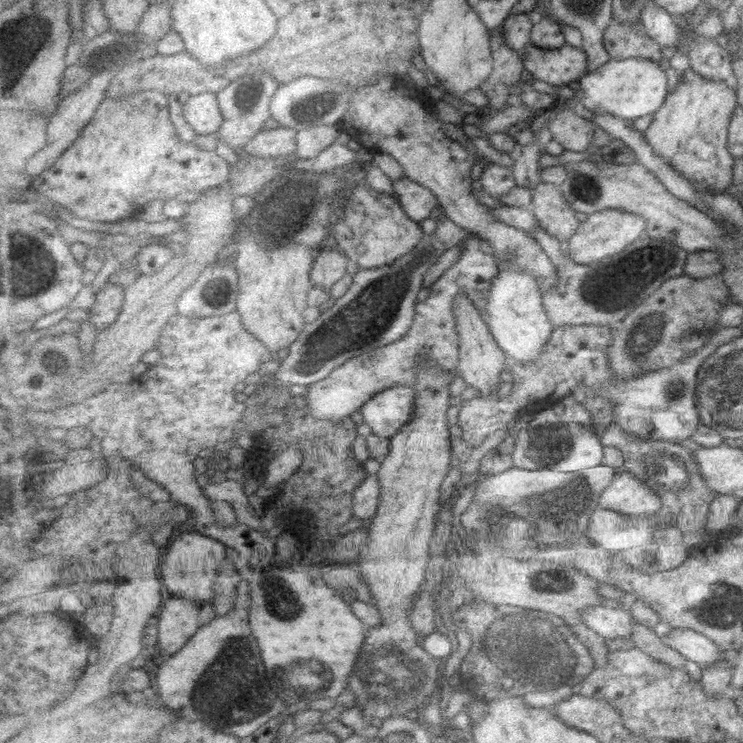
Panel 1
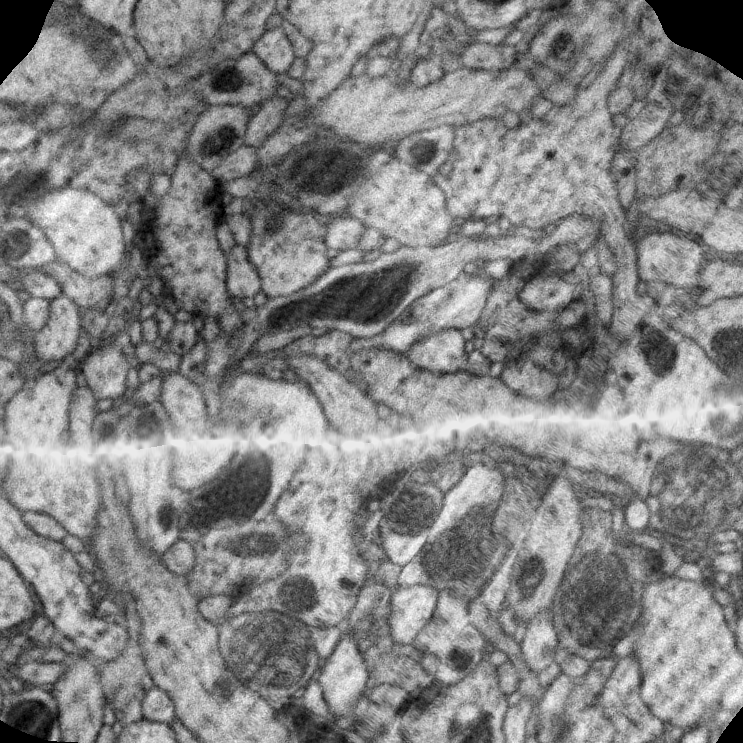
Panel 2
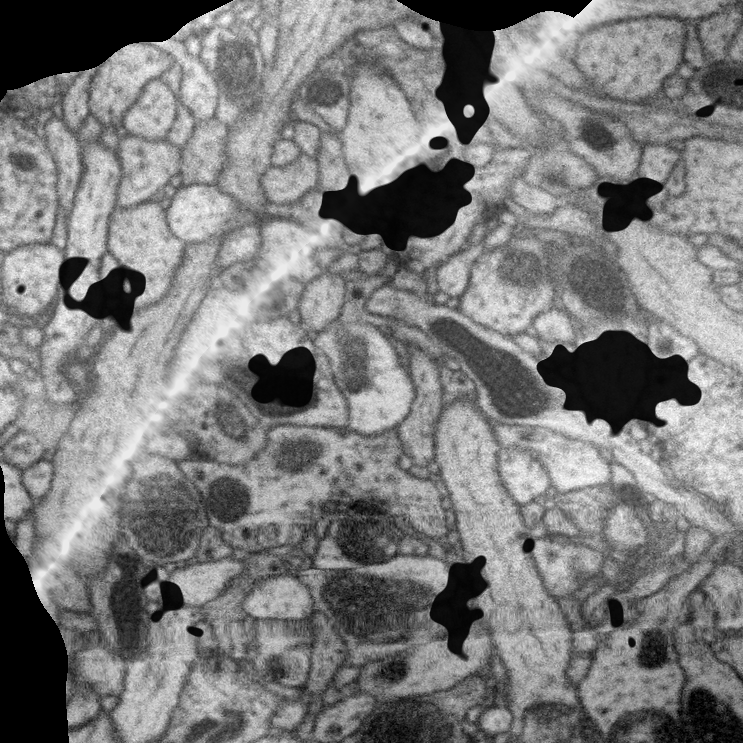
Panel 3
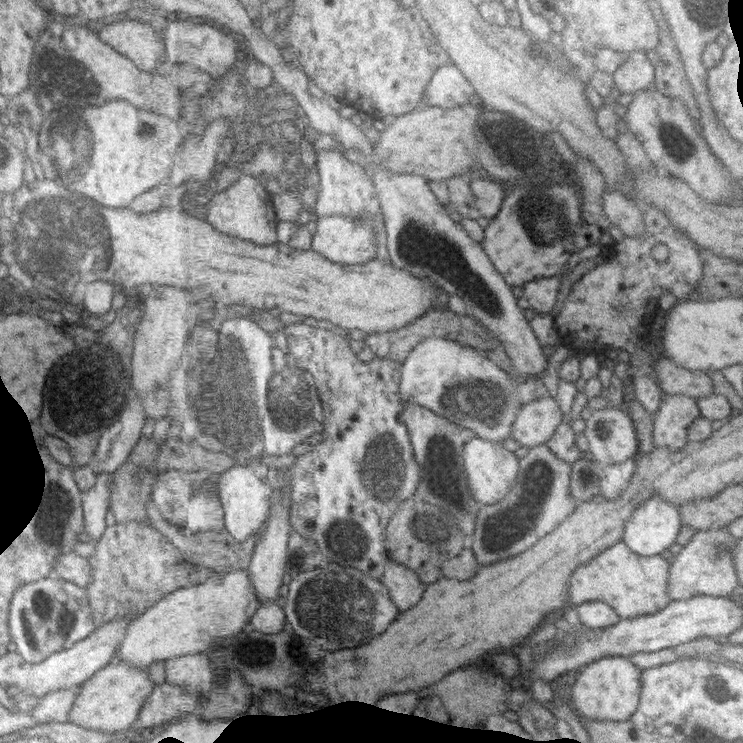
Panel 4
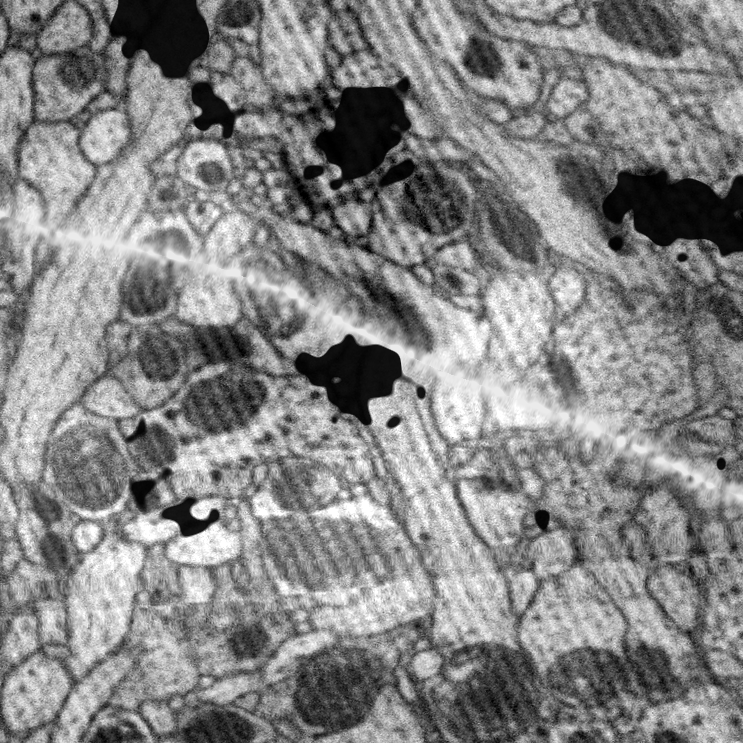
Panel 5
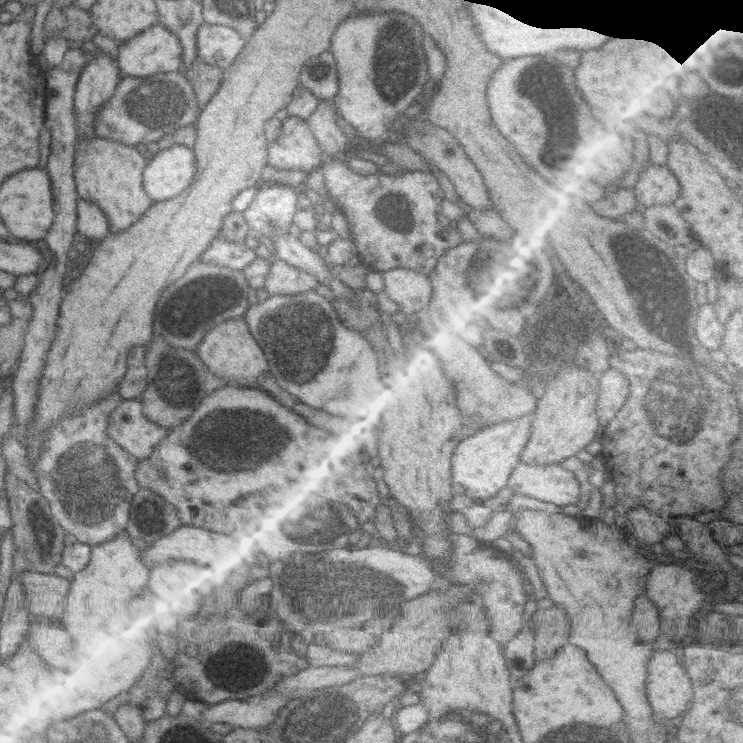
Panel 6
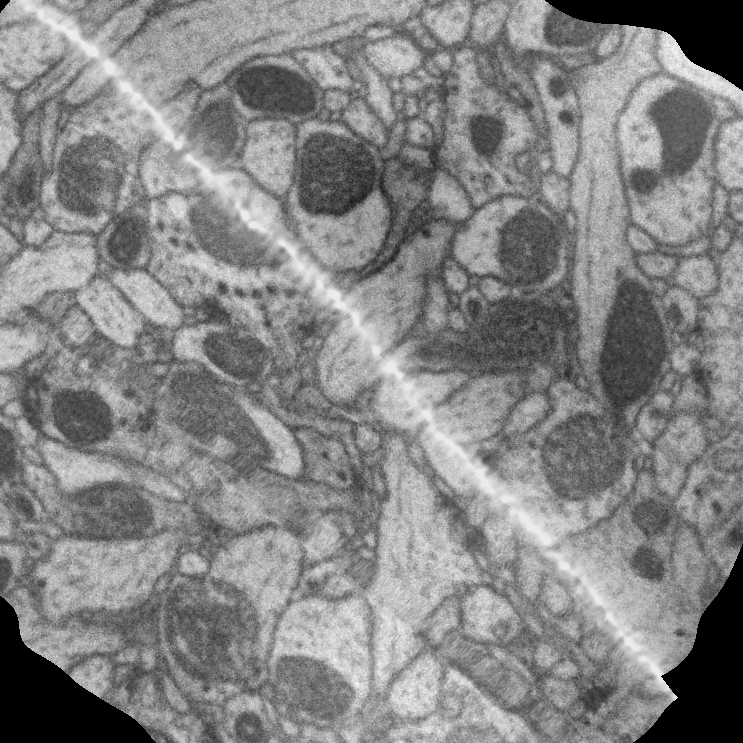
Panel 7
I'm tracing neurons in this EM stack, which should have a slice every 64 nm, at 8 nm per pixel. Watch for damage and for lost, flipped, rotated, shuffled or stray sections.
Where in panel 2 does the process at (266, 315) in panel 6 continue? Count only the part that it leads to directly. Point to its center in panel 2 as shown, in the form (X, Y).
(288, 415)

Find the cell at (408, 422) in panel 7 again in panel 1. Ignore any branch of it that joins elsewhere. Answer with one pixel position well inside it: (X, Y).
(388, 411)

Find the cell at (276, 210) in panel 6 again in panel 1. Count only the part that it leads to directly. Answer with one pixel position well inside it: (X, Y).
(575, 133)

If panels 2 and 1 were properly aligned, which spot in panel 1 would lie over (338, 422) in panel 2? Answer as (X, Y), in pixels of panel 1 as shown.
(492, 351)

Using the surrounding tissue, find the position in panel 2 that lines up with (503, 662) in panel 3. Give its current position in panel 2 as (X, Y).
(594, 474)

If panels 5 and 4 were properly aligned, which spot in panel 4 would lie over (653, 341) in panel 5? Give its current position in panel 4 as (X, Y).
(380, 13)

